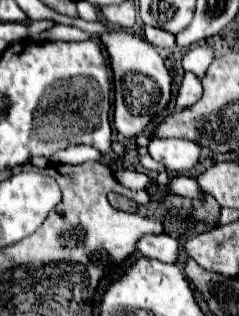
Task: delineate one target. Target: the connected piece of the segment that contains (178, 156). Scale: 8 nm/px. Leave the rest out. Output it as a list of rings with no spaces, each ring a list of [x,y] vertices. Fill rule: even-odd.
[[[152,138],[148,154],[168,170],[190,170],[198,164],[200,146],[180,138]]]

